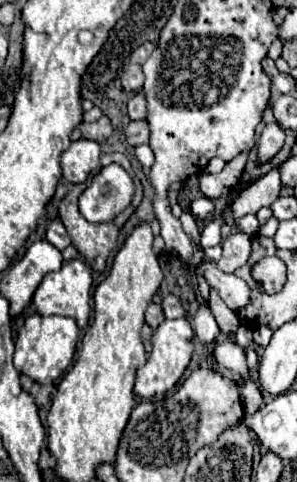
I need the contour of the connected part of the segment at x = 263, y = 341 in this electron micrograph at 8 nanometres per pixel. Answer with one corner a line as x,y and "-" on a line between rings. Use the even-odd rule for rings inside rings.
257,327
257,329
255,329
255,333
253,333
253,341
255,341
257,345
267,347
267,345
269,345
271,335
273,335
273,329
271,329
271,327

